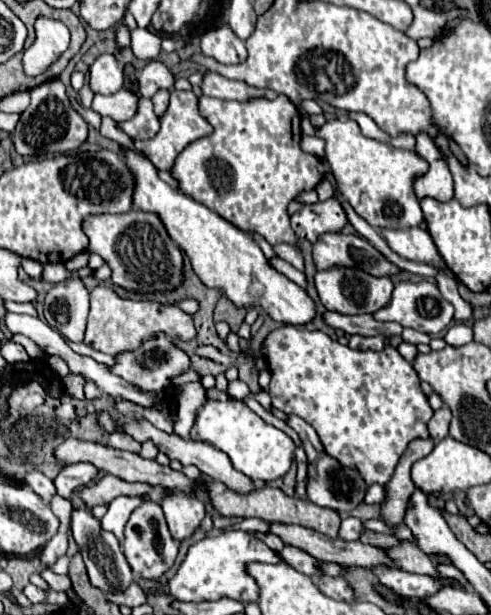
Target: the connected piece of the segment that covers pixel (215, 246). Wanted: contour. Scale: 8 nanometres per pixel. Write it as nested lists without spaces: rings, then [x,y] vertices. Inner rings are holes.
[[[123,148],[123,160],[127,162],[135,178],[133,208],[155,212],[161,218],[163,226],[167,228],[167,234],[189,256],[195,274],[201,278],[205,286],[223,288],[223,292],[235,306],[261,306],[273,320],[283,324],[299,326],[313,320],[313,300],[307,296],[303,288],[299,288],[287,276],[279,274],[269,266],[261,248],[247,232],[239,230],[235,224],[227,222],[201,202],[185,196],[181,190],[171,188],[167,182],[159,178],[159,172],[153,166],[153,162],[143,158],[141,154]]]

